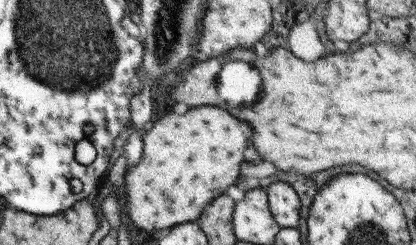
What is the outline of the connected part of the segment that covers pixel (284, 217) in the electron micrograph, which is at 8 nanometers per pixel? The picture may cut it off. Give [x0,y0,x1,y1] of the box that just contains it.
[266,182,300,228]

